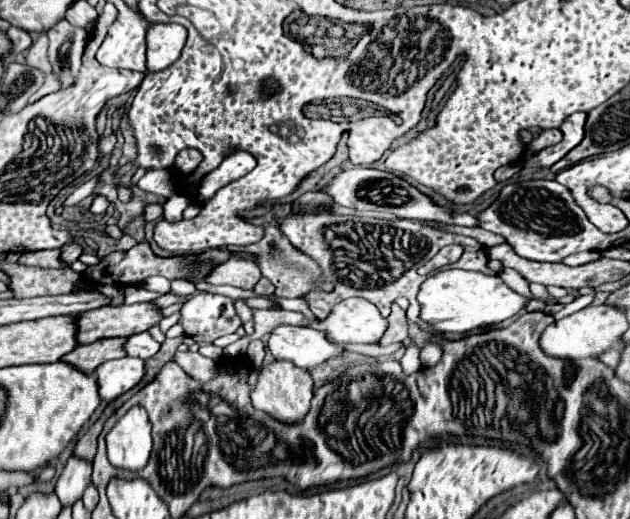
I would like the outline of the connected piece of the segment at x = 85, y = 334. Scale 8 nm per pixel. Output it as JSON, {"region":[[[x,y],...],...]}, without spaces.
{"region":[[[139,302],[139,304],[119,304],[109,308],[97,308],[95,312],[85,312],[79,316],[79,344],[91,344],[101,338],[113,338],[113,336],[133,336],[139,332],[145,332],[161,322],[163,314],[161,310],[151,302]]]}

